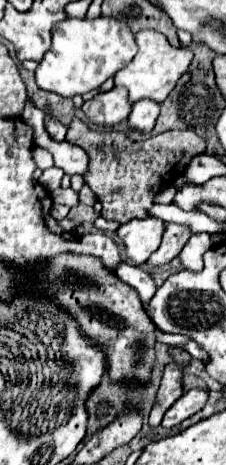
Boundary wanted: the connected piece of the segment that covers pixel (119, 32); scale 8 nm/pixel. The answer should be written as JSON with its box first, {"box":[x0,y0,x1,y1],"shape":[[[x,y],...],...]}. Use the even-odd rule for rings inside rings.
{"box":[36,19,136,97],"shape":[[[64,19],[52,29],[52,47],[36,69],[36,83],[62,97],[84,95],[98,89],[136,55],[134,33],[118,19]]]}

